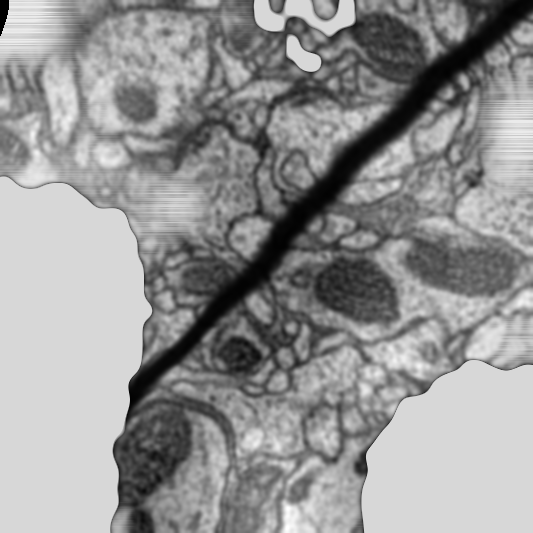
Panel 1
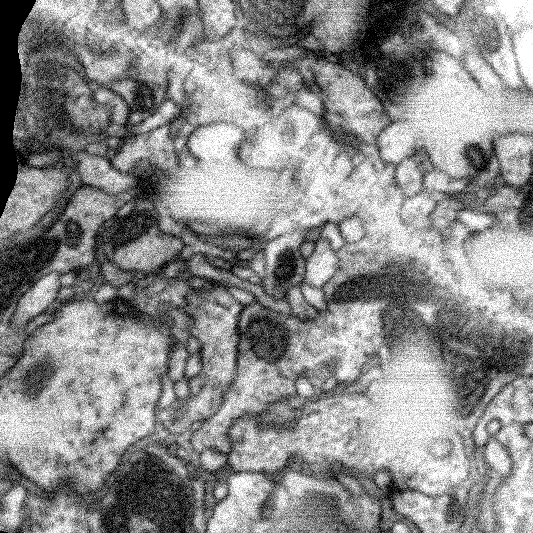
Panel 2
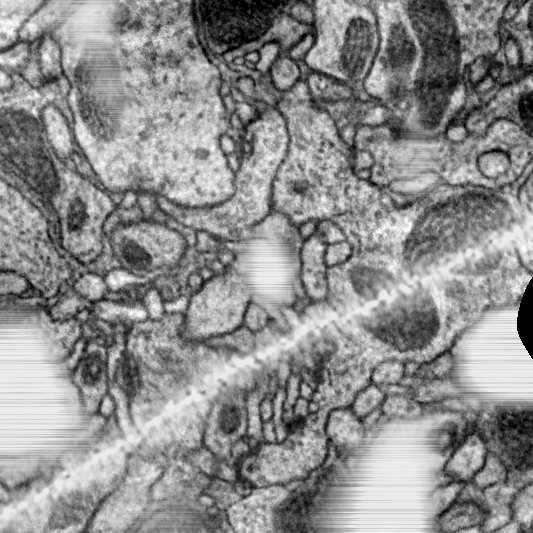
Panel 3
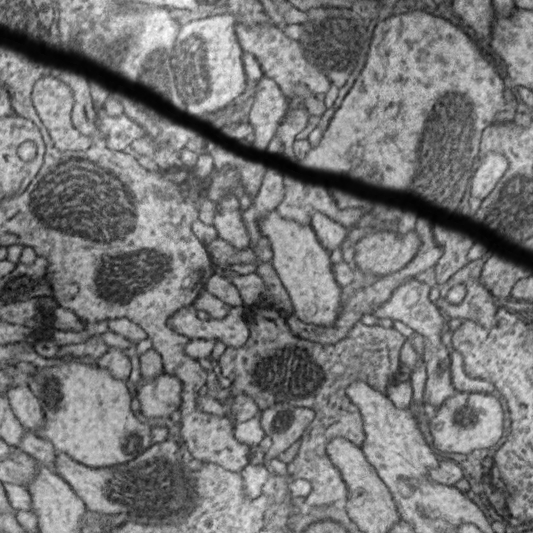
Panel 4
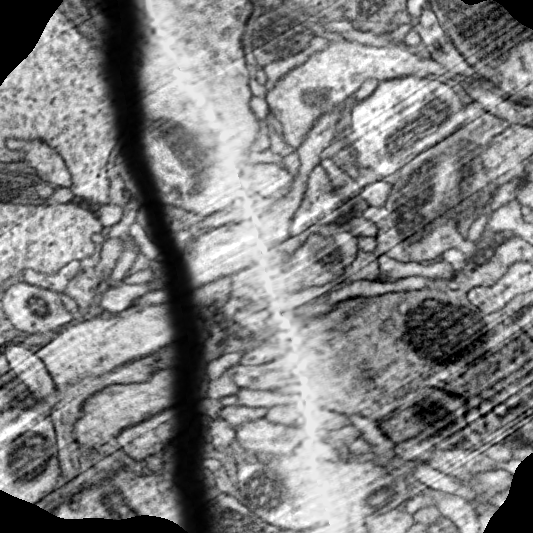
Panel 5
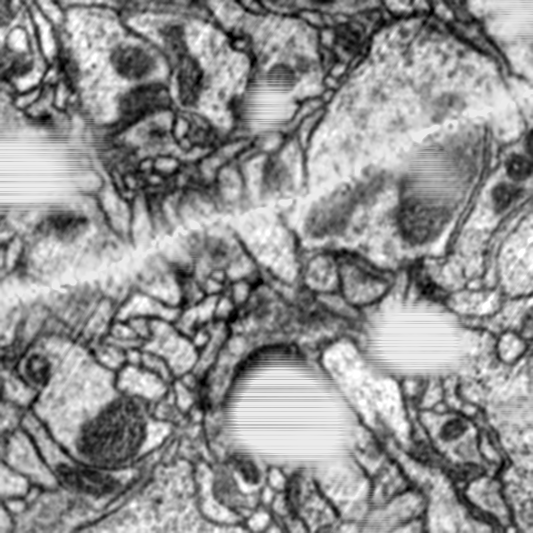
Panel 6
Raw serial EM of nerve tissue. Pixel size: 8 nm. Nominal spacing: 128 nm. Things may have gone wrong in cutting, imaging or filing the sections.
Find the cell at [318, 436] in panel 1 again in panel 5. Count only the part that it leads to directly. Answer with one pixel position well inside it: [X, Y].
[258, 437]

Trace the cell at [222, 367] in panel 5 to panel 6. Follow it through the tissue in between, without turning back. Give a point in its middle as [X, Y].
[226, 308]

